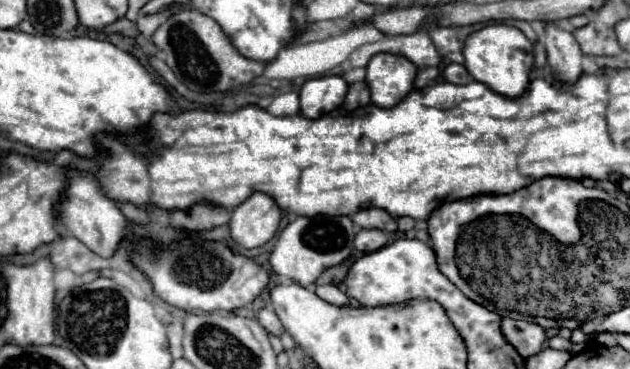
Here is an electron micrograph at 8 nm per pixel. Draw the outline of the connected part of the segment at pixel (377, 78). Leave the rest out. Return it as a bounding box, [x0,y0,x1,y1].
[366,53,418,107]

